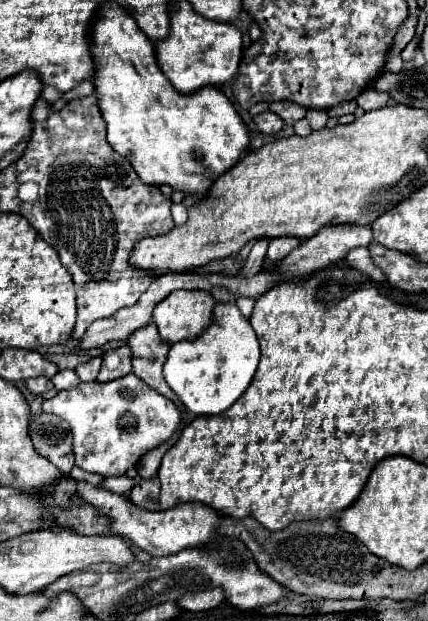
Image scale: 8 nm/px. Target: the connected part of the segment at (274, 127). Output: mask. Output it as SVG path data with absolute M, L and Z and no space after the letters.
M265 111L265 113L255 115L255 117L253 117L253 121L255 121L257 129L259 129L261 133L265 133L265 135L279 133L279 131L281 131L281 127L283 127L281 117L279 117L279 115L275 115L275 113L271 113L271 111Z

